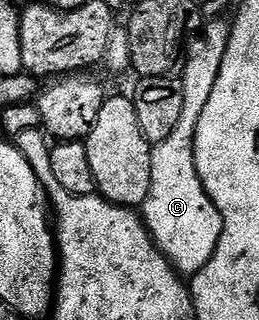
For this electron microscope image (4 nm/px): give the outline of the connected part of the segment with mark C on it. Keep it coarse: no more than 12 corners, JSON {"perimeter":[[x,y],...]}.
{"perimeter":[[210,19],[180,70],[184,108],[150,150],[140,216],[182,275],[212,259],[222,213],[196,171],[196,123],[229,20]]}

